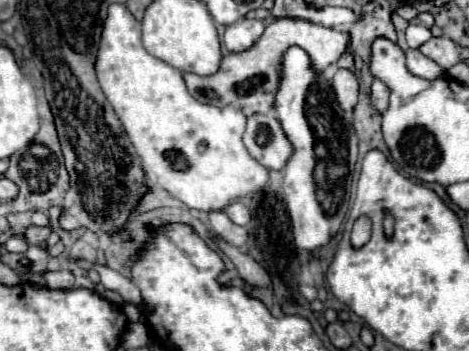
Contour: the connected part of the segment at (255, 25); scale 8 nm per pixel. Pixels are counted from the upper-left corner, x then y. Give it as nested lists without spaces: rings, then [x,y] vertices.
[[[240,19],[236,21],[234,25],[228,25],[226,27],[226,33],[224,33],[224,47],[230,51],[230,53],[238,53],[238,51],[244,51],[248,47],[252,47],[256,43],[256,39],[264,33],[264,23],[262,21],[256,21],[256,19]]]

